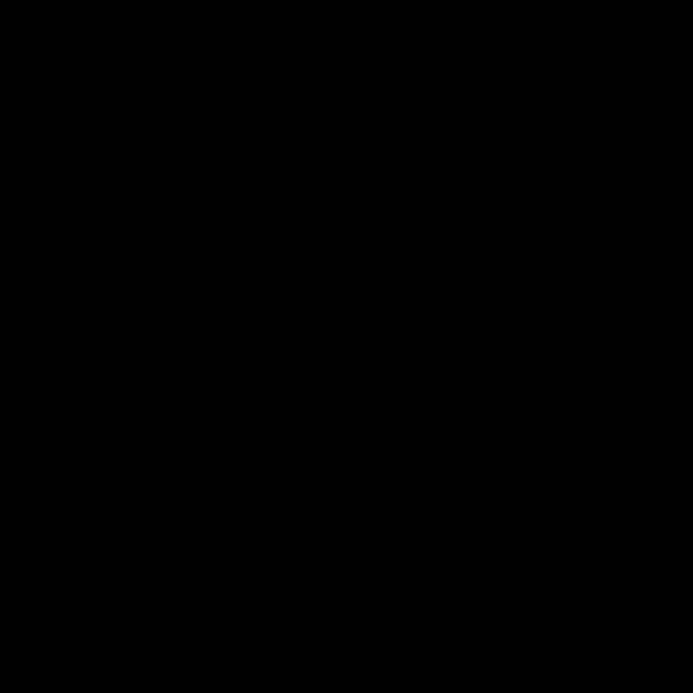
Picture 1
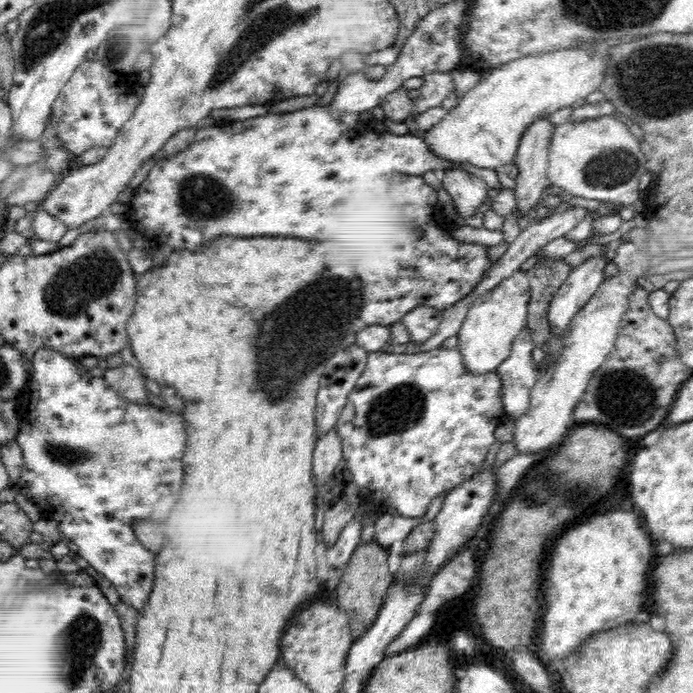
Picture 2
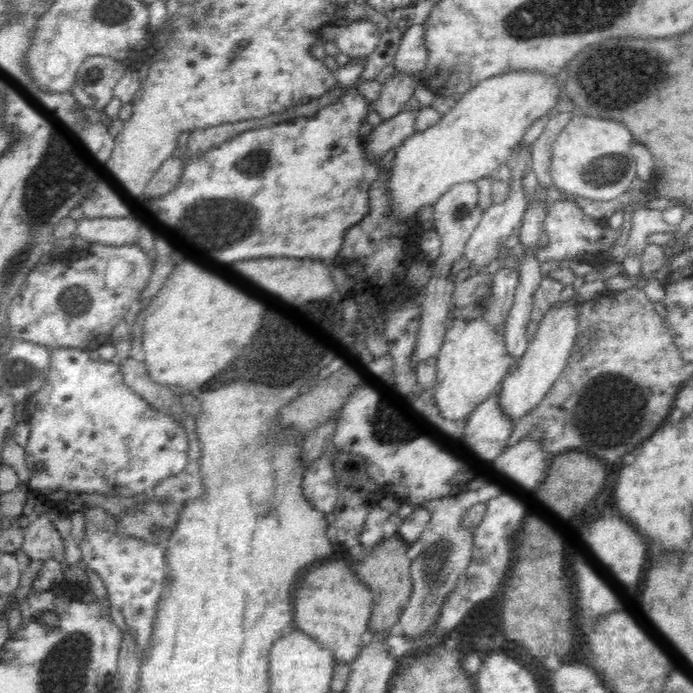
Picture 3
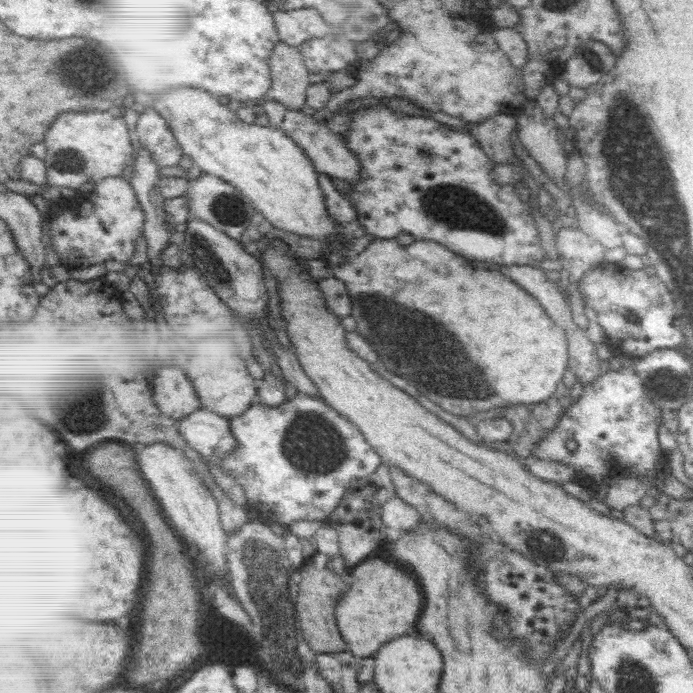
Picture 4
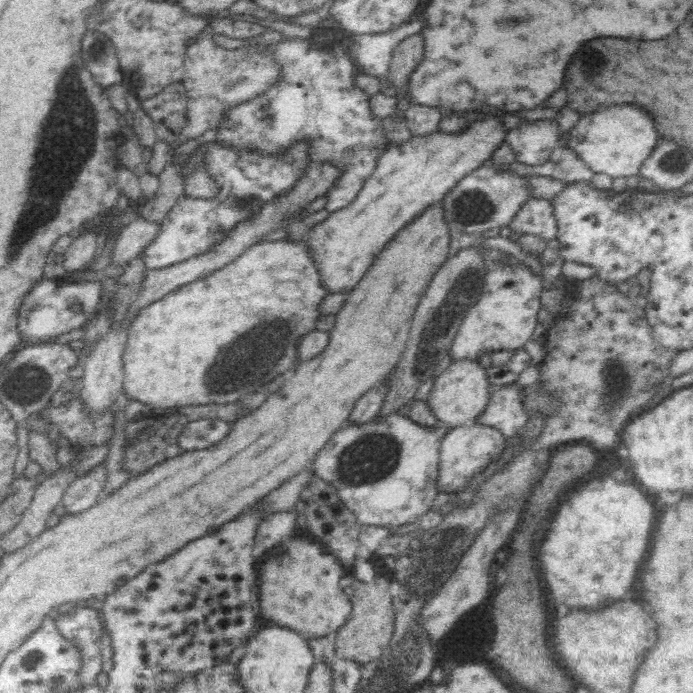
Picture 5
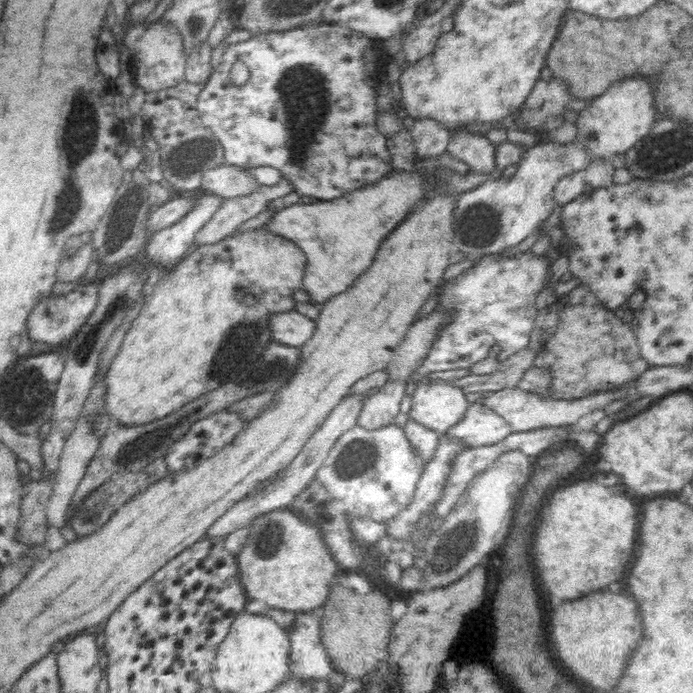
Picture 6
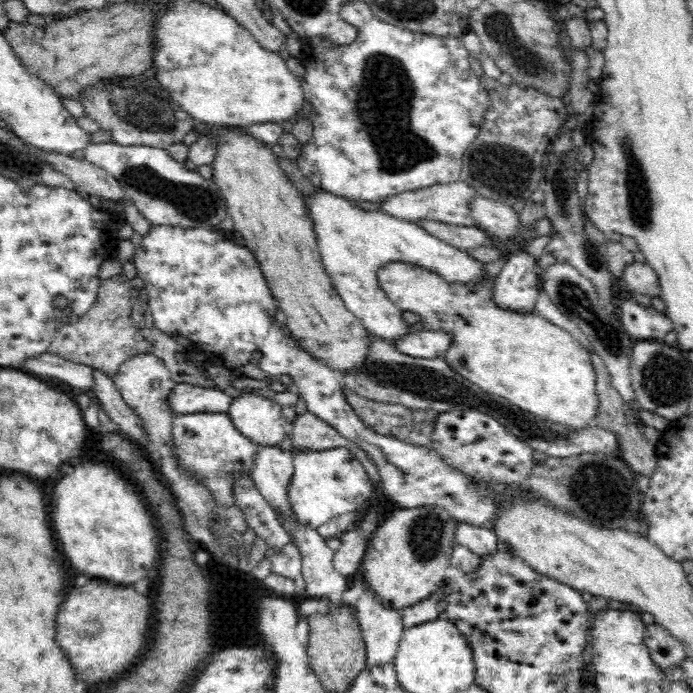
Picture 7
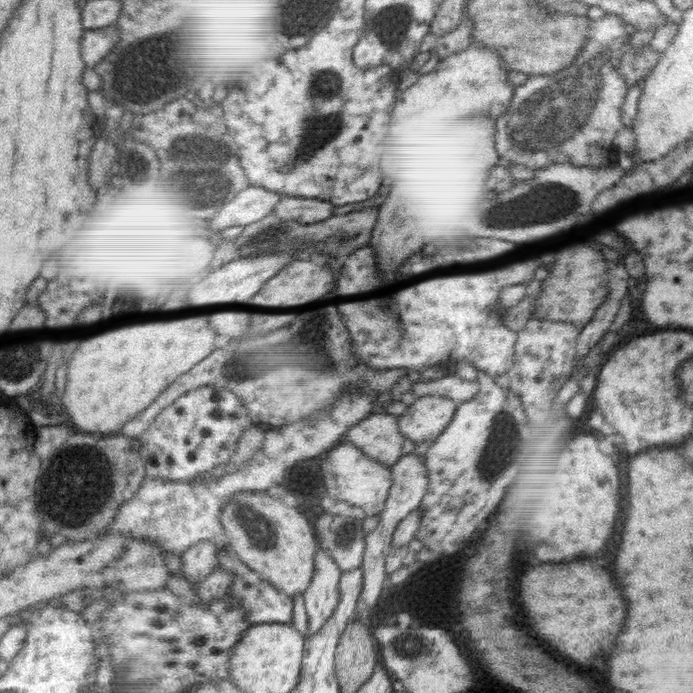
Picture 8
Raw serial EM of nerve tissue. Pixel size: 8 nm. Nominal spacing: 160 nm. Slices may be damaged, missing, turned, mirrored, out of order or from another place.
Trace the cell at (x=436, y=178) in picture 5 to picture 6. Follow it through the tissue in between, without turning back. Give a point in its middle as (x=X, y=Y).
(x=335, y=240)

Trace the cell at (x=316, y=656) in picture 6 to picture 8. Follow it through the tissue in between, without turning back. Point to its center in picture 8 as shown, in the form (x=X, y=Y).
(x=324, y=593)

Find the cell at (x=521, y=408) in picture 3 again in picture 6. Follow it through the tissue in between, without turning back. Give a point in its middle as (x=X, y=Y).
(x=482, y=427)

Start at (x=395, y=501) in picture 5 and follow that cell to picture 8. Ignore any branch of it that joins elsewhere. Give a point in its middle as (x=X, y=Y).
(x=366, y=483)

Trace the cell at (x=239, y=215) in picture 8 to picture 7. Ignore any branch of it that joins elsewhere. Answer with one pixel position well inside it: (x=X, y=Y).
(x=496, y=218)

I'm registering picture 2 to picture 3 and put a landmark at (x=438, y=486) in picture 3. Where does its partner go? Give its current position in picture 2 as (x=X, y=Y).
(x=409, y=497)

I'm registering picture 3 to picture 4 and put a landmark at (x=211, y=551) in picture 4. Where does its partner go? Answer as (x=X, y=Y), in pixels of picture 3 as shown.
(x=497, y=532)

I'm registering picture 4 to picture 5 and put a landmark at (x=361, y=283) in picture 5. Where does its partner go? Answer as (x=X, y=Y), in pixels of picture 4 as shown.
(x=331, y=283)

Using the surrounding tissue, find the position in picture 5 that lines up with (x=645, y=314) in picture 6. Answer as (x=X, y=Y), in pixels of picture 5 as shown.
(x=646, y=306)

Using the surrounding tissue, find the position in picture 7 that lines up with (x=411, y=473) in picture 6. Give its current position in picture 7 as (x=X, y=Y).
(x=278, y=479)

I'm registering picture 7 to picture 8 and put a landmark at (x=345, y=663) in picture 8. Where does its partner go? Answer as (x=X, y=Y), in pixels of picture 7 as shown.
(x=348, y=669)

